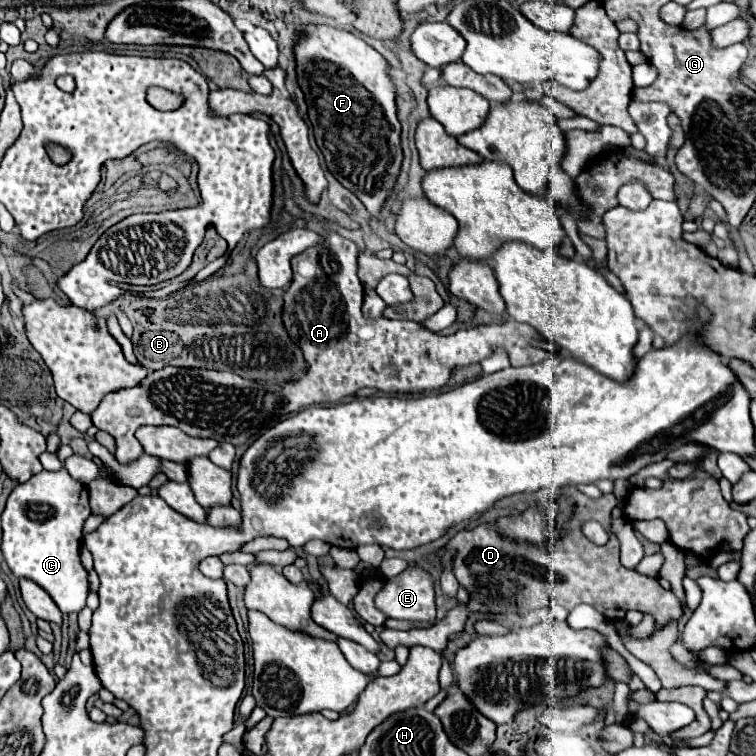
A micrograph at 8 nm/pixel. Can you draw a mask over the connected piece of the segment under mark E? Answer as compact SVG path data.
M408 567L400 575L386 581L384 589L376 595L376 607L392 619L406 619L406 621L434 621L436 607L434 607L434 589L432 579L422 567Z

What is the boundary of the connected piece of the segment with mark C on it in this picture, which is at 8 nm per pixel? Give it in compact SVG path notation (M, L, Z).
M62 467L60 471L42 471L34 475L30 481L16 485L6 501L6 509L2 513L2 553L16 577L26 577L36 581L44 587L58 609L68 615L72 611L80 611L86 605L88 597L88 573L80 561L80 547L82 547L82 529L84 521L90 517L90 501L88 501L88 487L80 481L72 479L68 471Z

